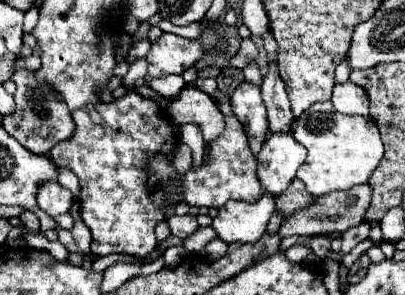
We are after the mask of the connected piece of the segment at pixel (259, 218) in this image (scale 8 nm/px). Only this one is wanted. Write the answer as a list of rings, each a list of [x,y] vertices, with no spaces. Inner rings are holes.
[[[262,194],[254,204],[252,202],[226,202],[226,206],[218,210],[218,216],[214,218],[214,222],[209,215],[198,215],[196,218],[200,227],[209,226],[212,223],[216,234],[228,244],[230,242],[256,242],[256,238],[260,238],[260,234],[266,232],[266,224],[274,210],[276,210],[274,198],[270,194]]]

